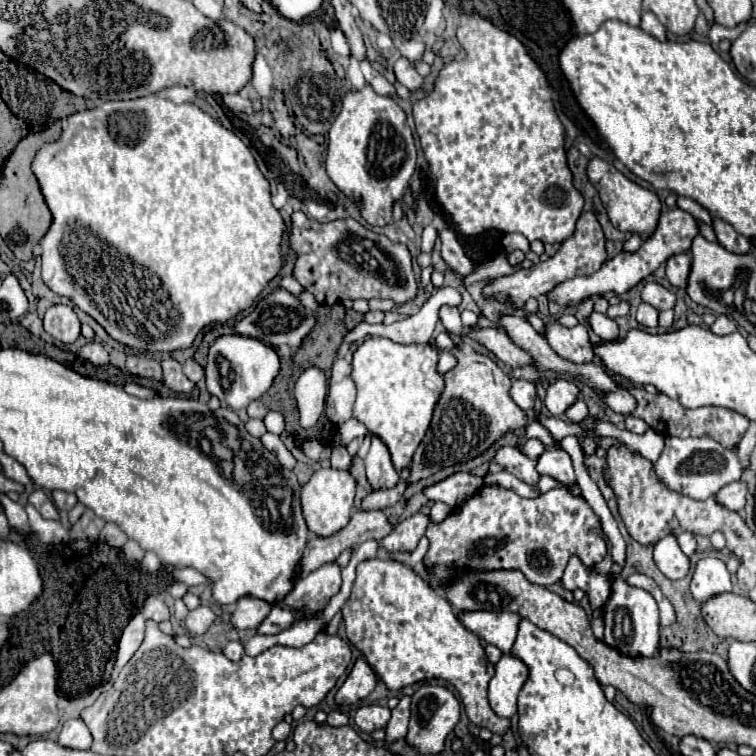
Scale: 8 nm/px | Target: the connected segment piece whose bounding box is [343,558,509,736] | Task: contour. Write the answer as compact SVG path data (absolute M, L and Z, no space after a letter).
M393 558L363 560L357 566L351 596L343 606L343 620L349 642L363 652L389 690L401 690L419 680L443 678L459 690L467 718L473 724L505 734L509 720L497 716L487 702L487 684L493 670L489 670L479 638L459 622L445 596L429 588L415 570Z

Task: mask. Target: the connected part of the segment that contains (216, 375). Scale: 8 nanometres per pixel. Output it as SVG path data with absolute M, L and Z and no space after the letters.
M239 334L219 336L207 352L205 364L205 384L209 394L217 396L229 408L239 410L245 408L249 402L261 398L273 384L273 378L279 372L279 356L271 346L263 342Z

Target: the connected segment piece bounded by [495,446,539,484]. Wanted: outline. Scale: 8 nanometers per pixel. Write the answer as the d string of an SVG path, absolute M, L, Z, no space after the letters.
M501 446L495 454L495 462L499 466L503 466L505 472L517 476L519 480L523 480L527 484L535 484L539 478L537 470L535 470L535 462L511 446Z

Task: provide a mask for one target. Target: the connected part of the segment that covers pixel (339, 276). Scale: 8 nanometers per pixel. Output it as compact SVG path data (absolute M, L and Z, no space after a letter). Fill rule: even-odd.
M293 212L291 222L289 248L295 254L293 278L311 292L319 304L333 306L335 302L357 298L391 298L395 304L405 304L415 298L417 282L405 244L393 244L387 236L371 232L353 218L317 222L303 212ZM343 242L347 242L347 248L339 248Z

